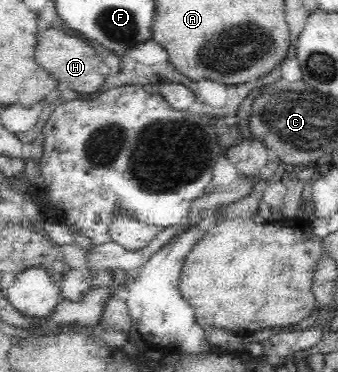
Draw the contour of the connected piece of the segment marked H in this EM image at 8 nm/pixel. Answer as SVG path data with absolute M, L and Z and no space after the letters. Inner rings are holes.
M49 28L43 30L43 39L37 43L35 59L37 63L47 69L47 71L63 85L64 88L73 90L77 93L95 93L105 83L106 70L103 60L97 54L93 47L85 45L81 39L71 37L71 33L65 30Z

